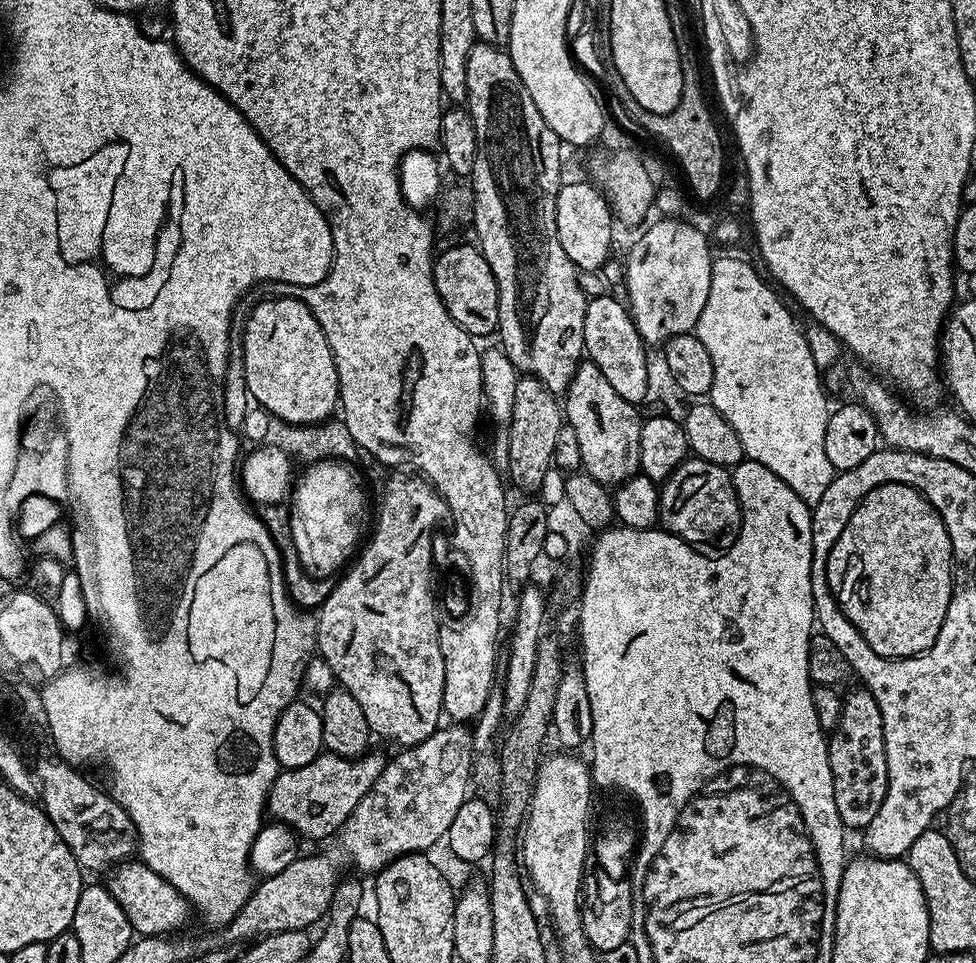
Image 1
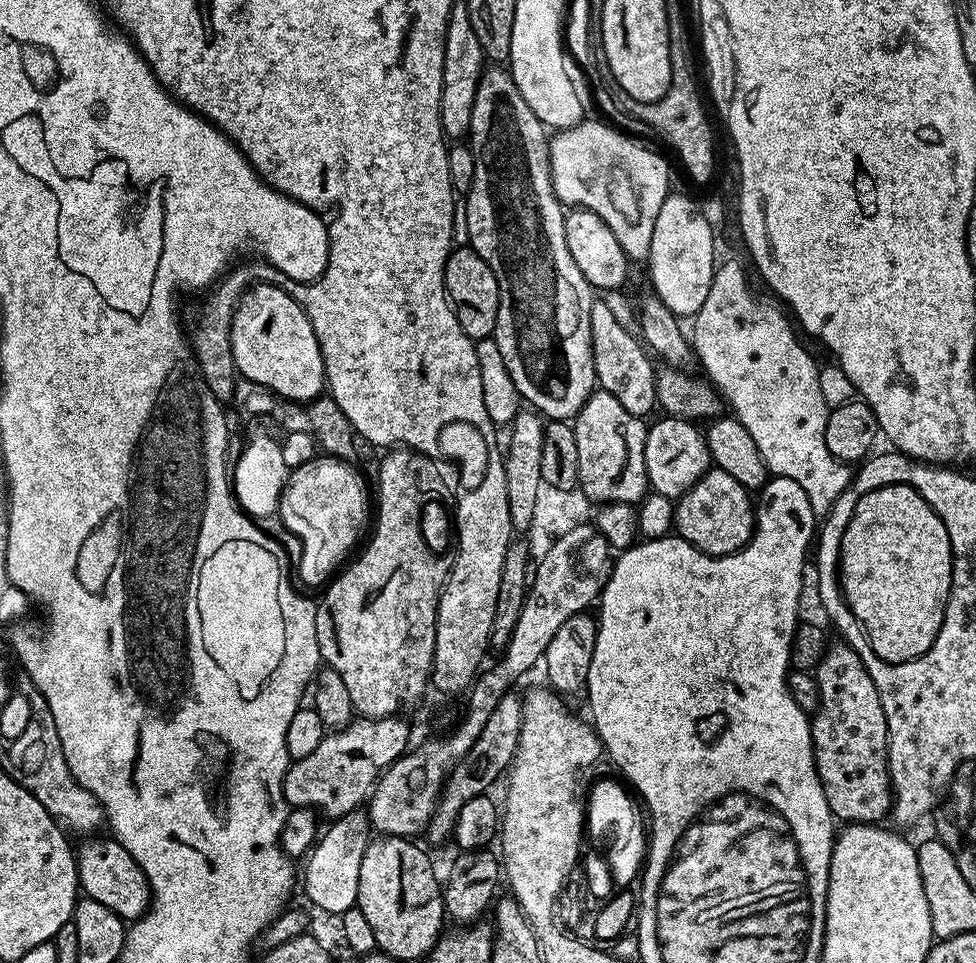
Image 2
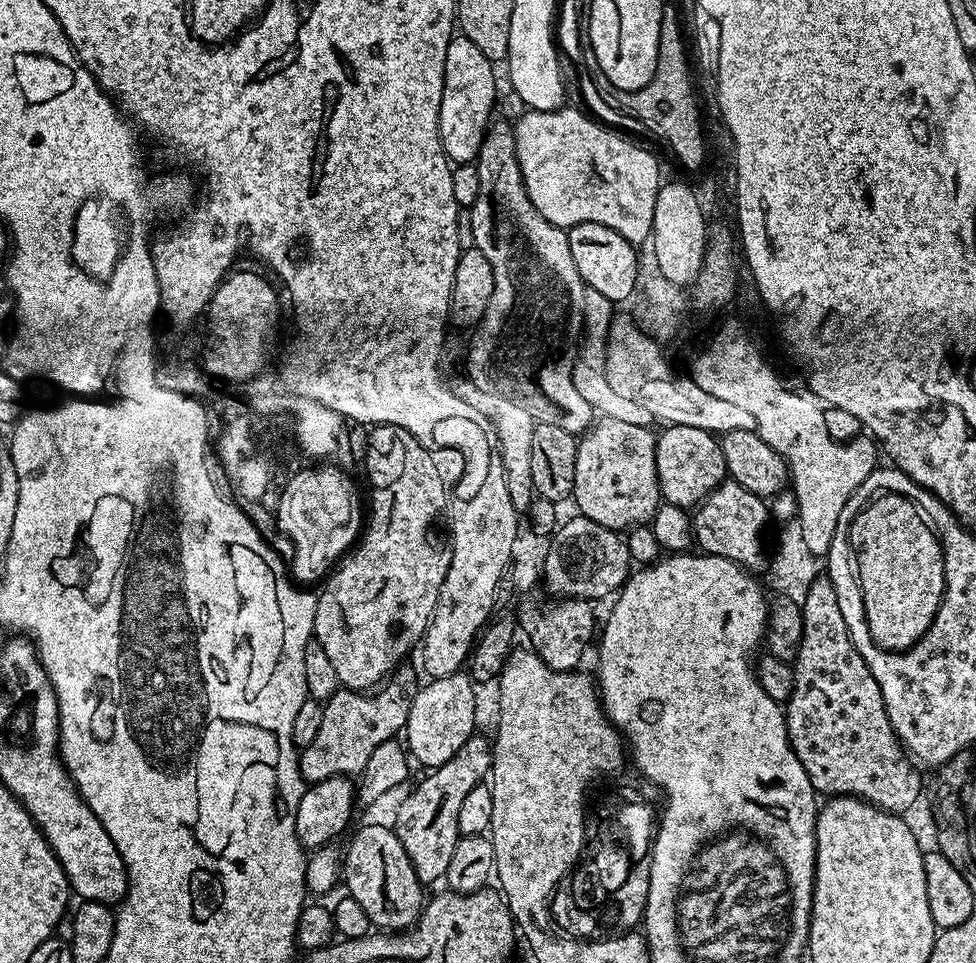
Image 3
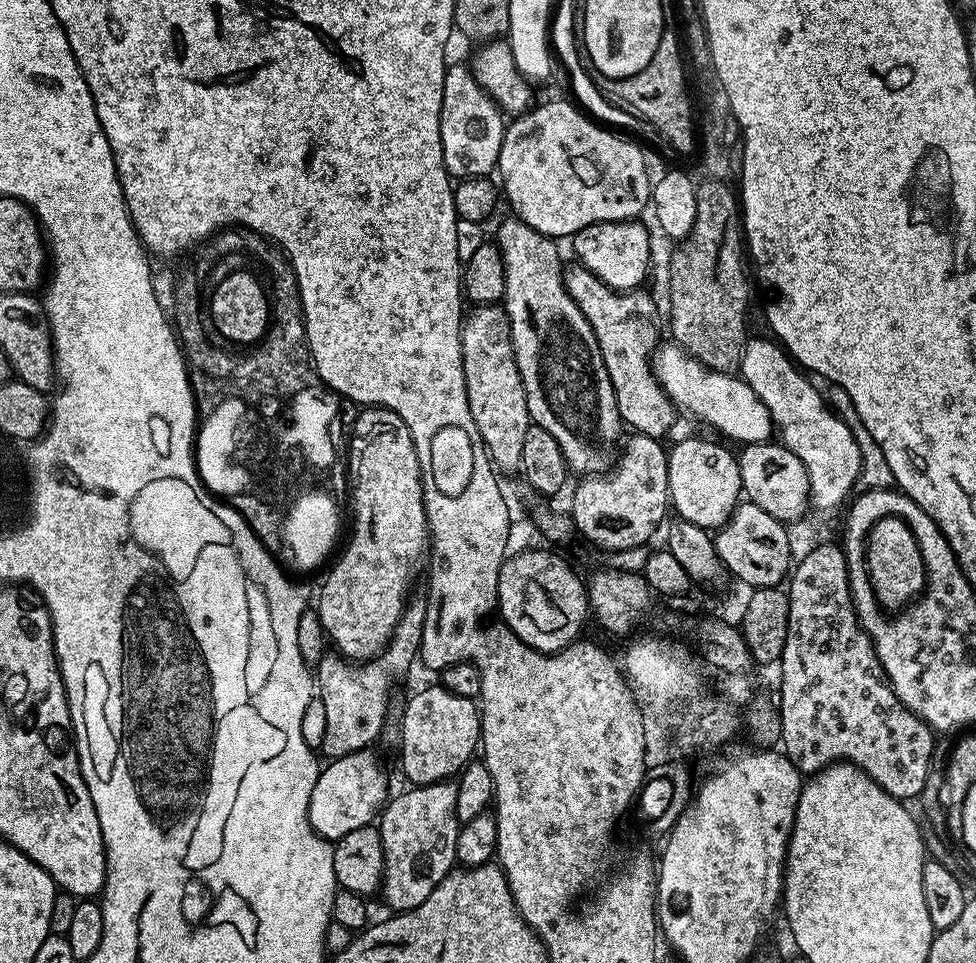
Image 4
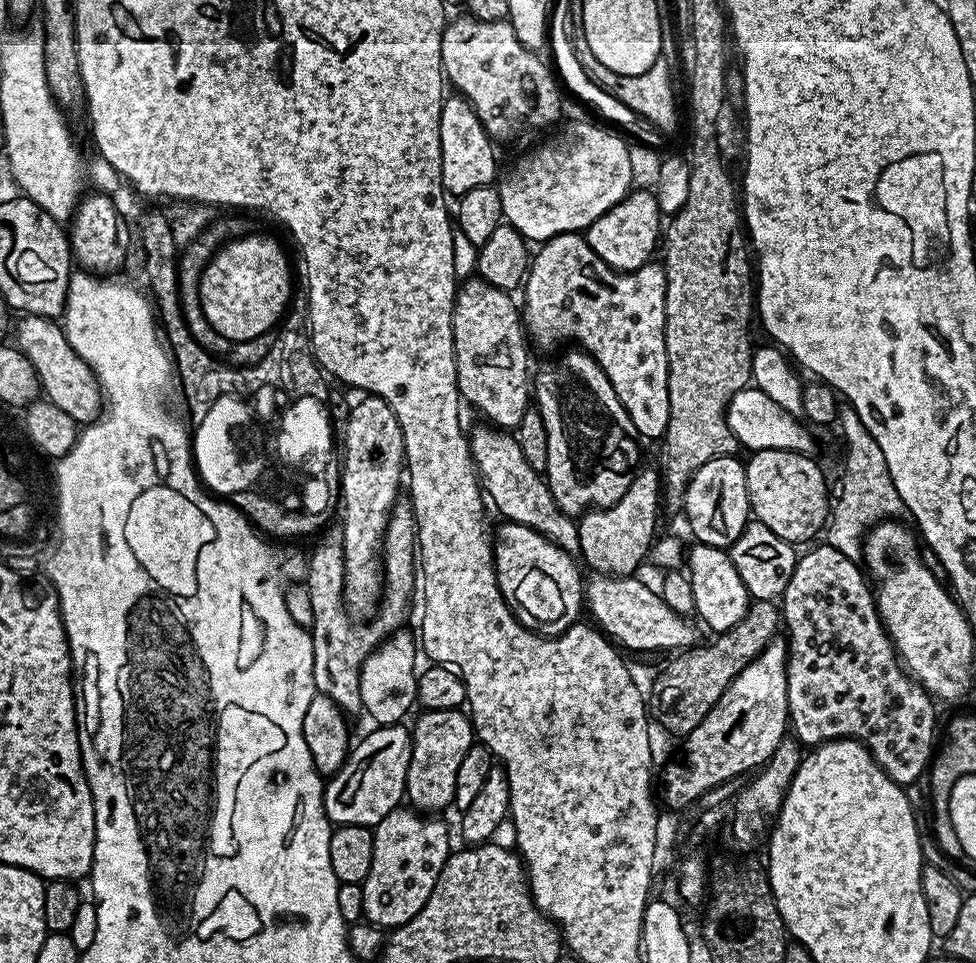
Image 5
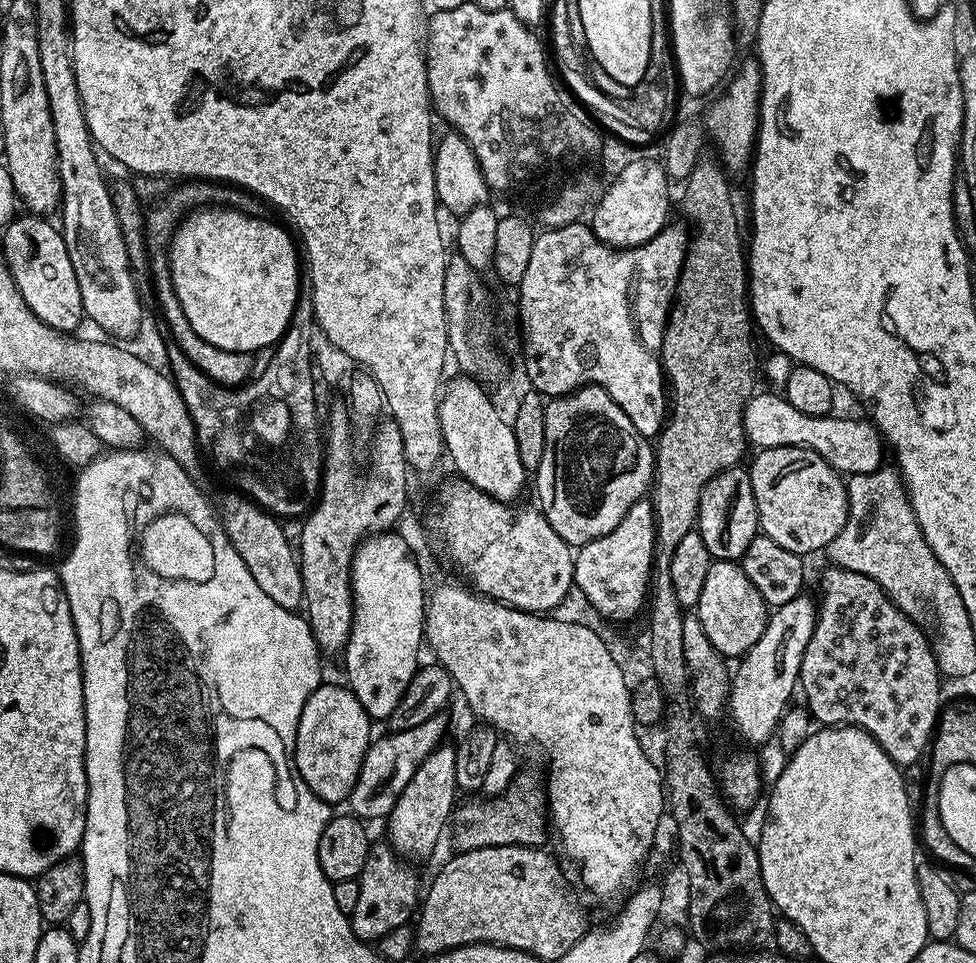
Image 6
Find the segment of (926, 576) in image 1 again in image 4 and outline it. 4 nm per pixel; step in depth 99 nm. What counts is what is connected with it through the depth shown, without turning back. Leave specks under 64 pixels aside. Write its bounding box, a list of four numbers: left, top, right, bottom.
[864,516,924,612]

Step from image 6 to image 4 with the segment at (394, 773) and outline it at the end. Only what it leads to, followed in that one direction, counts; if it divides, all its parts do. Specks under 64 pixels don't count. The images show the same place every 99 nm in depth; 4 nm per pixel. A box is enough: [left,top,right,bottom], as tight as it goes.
[308,750,390,842]

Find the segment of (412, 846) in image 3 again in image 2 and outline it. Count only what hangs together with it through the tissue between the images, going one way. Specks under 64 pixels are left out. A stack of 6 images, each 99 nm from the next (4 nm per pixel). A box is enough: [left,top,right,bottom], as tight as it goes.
[426,691,521,844]

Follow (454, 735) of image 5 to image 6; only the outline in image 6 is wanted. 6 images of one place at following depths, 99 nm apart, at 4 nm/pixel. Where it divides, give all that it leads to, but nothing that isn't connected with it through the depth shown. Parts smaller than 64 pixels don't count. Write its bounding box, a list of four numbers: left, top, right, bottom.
[386,744,458,860]

